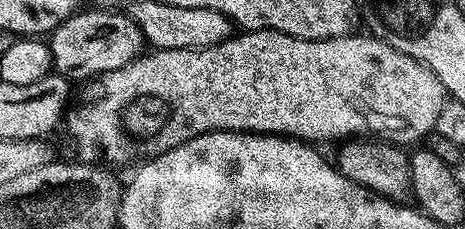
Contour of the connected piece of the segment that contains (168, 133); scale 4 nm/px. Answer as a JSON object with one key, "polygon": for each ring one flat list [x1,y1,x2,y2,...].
{"polygon":[[259,28,230,35,228,40,222,40,221,43,213,44,209,48,196,50,159,48,149,50,119,70,111,70,99,77,90,79,82,87,86,88,78,96,76,93,75,99,66,107,63,113,63,127,65,126,66,130,69,131,74,146,81,151,80,159,84,163,101,166,109,163,114,164,117,168,130,167,129,169,146,160,154,160,156,156,163,156,173,148,185,144,191,138,202,136,208,132,255,132,288,136,306,142,318,142,317,140,337,140,336,142,341,142,350,134,380,134,386,141,396,142,401,146,409,146,412,140,421,140,428,132,432,133,437,126,439,110,443,110,447,99,443,82,439,82,439,78,435,78,435,74,426,64,421,64,415,58,395,50,395,46,391,46,386,40,372,34,364,34,365,36,353,35,334,36,331,40,304,40,303,38,295,38,277,32,274,28]]}

